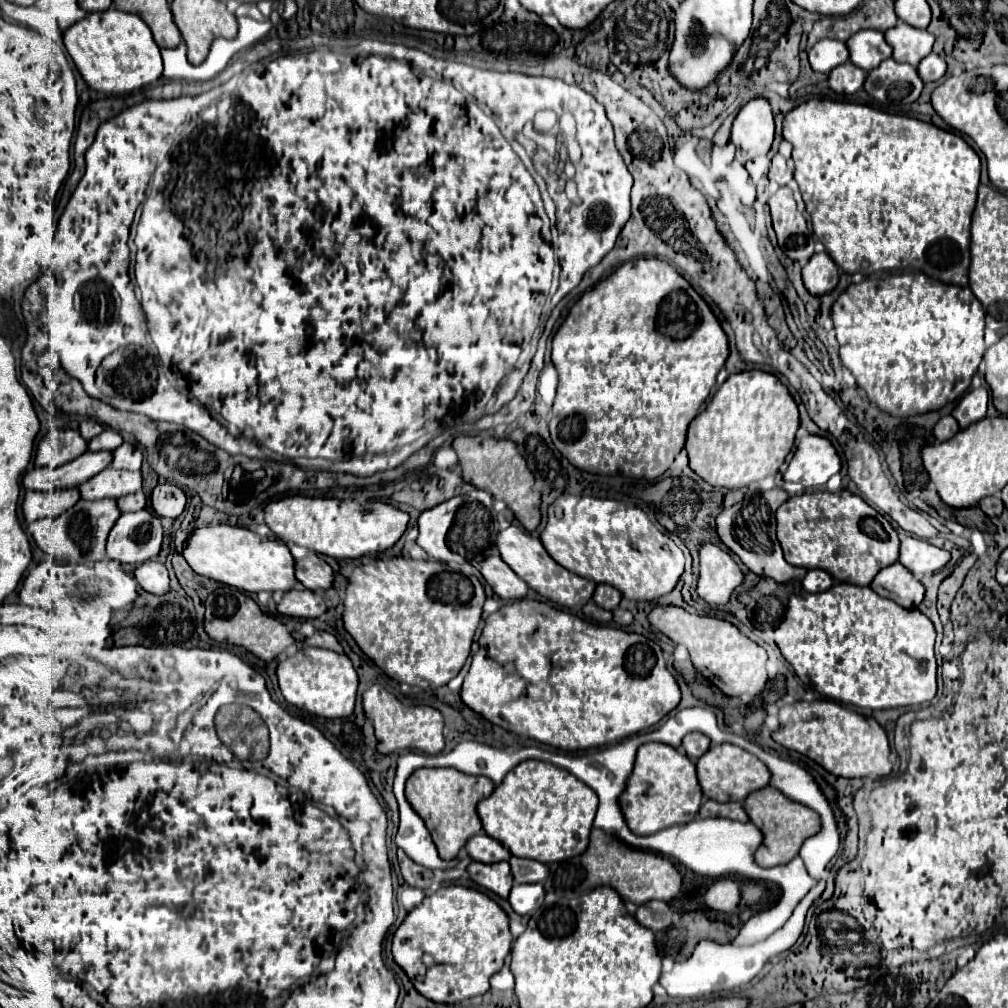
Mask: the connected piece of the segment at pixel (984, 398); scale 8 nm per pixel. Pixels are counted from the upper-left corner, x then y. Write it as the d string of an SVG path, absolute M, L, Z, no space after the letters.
M983 387L971 389L961 397L957 407L953 409L953 417L959 421L961 427L967 427L967 425L971 425L971 423L985 417L987 401L989 401L989 395Z

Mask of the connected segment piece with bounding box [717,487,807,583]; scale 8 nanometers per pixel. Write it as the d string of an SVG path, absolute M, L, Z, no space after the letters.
M745 489L745 499L741 503L735 503L733 507L725 509L717 517L717 533L721 541L739 555L739 559L759 577L771 577L777 583L785 583L789 579L803 579L807 569L793 567L783 559L779 541L775 537L775 511L781 503L789 499L785 489Z

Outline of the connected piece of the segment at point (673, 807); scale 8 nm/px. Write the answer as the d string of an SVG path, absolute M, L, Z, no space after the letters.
M645 743L637 751L635 769L621 795L621 811L635 835L651 835L671 825L689 823L697 817L703 793L697 781L695 763L681 751L665 743Z

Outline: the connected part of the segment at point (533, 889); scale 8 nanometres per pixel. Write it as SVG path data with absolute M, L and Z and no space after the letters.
M531 883L531 885L517 885L511 889L509 903L519 915L527 915L543 905L545 899L545 889L541 883Z

